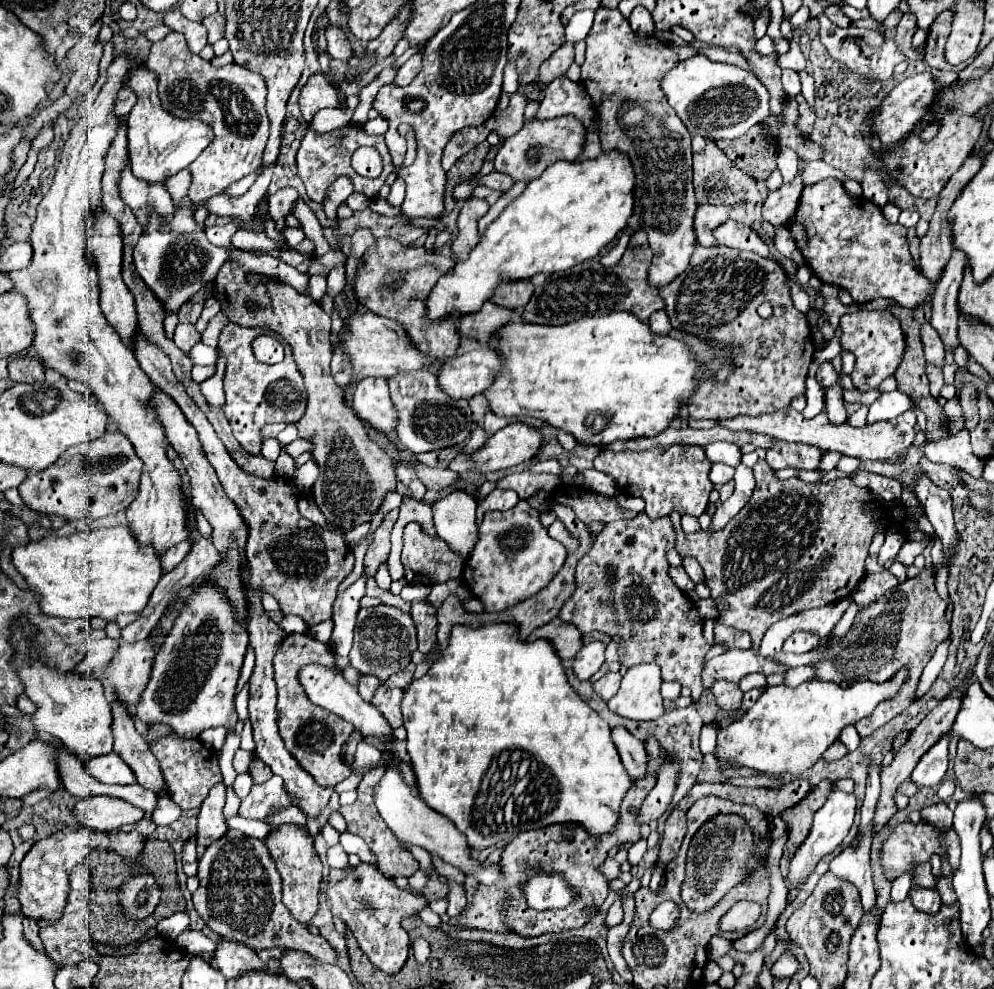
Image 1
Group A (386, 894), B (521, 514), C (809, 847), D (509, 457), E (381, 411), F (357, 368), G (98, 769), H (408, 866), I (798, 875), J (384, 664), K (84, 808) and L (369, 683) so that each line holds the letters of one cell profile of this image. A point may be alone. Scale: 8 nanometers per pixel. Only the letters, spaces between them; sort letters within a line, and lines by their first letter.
A
B
C I
D
E
F
G
H
J
K
L

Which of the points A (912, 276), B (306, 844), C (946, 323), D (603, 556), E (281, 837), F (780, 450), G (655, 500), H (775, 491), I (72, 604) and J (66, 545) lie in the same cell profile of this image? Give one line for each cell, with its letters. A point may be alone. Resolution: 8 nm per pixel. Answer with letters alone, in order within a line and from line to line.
A
B E
C
D
F
G
H
I J

